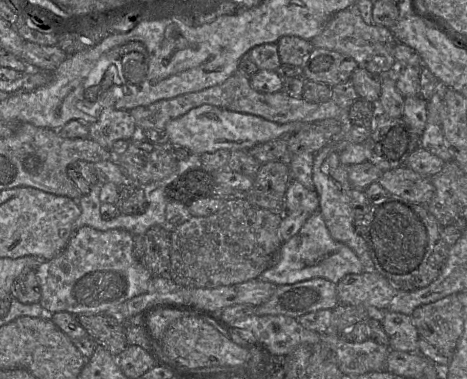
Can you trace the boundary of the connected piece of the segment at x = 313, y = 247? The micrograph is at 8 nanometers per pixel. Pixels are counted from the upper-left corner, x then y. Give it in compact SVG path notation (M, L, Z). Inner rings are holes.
M320 211L311 214L299 232L282 243L280 259L261 275L260 279L275 285L289 285L314 278L324 278L336 285L347 274L359 274L365 271L356 253L347 245L336 241L330 235Z

